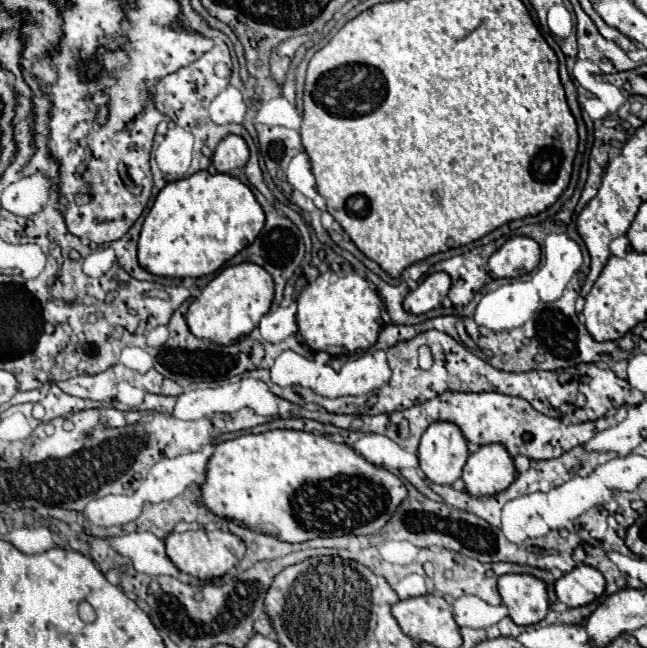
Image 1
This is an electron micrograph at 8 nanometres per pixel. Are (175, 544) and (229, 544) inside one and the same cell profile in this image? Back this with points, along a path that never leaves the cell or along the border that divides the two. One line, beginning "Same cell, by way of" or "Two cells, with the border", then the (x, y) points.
Same cell, by way of (184, 549), (219, 542)

